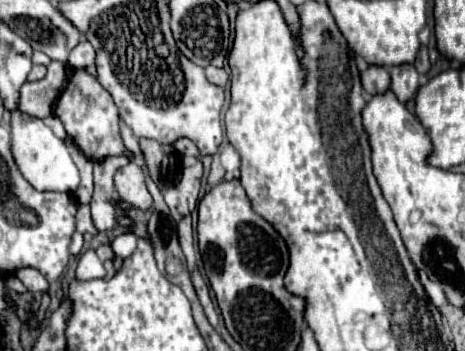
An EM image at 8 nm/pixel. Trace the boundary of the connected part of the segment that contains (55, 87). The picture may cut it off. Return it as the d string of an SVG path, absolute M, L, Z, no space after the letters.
M51 62L47 66L47 74L41 80L25 82L19 88L17 110L35 118L47 118L53 114L53 106L67 86L67 76L69 72L65 62Z

